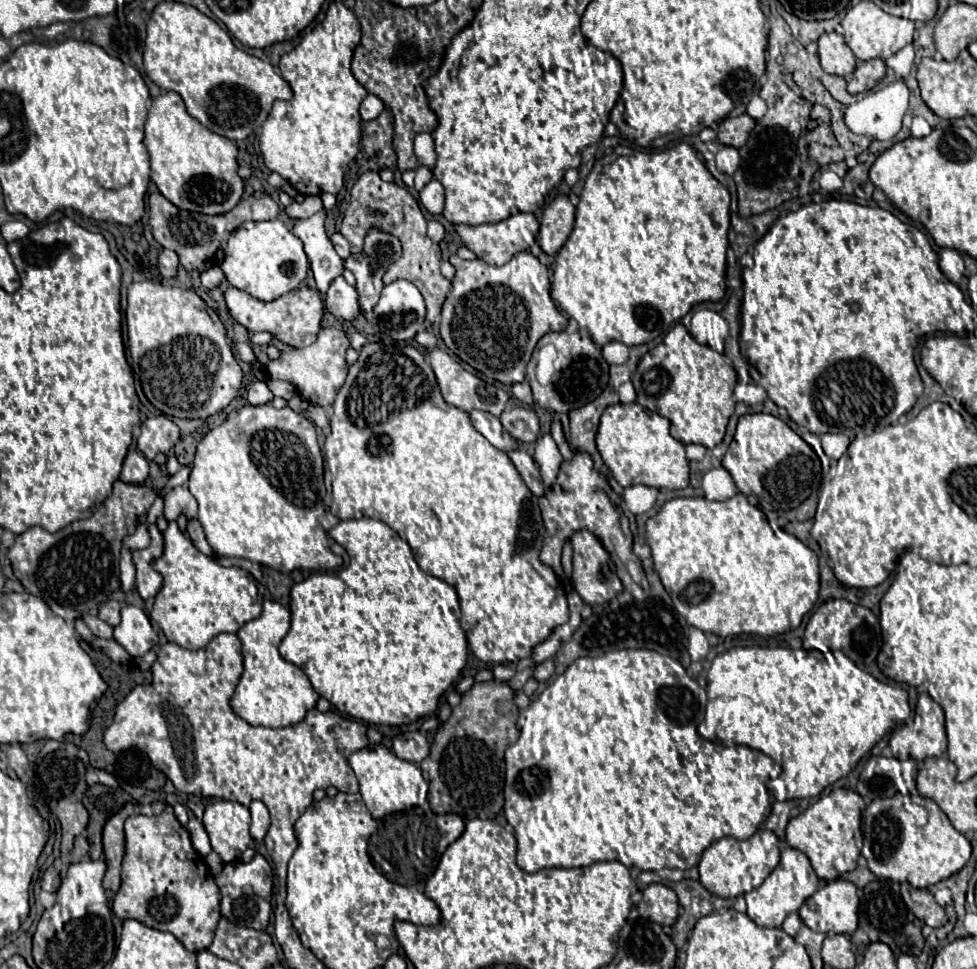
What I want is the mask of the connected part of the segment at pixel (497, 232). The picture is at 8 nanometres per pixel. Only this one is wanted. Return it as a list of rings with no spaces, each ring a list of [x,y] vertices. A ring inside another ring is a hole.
[[[516,213],[516,215],[512,215],[500,223],[494,223],[494,225],[454,225],[454,229],[460,235],[462,243],[478,259],[482,259],[490,265],[496,265],[496,267],[508,263],[514,253],[530,249],[538,237],[538,221],[532,213]]]

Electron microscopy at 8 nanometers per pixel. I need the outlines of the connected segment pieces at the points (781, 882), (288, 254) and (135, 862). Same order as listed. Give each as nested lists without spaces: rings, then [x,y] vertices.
[[[786,847],[782,851],[778,867],[770,873],[770,877],[766,877],[766,881],[760,887],[744,895],[748,903],[748,917],[760,927],[780,927],[784,917],[790,913],[796,913],[800,905],[818,889],[818,885],[820,885],[820,879],[812,869],[810,859],[802,851],[794,847]]]
[[[248,221],[230,235],[224,263],[220,267],[232,287],[246,291],[260,301],[274,301],[304,281],[308,257],[300,239],[282,221]]]
[[[170,805],[160,815],[132,815],[124,823],[126,855],[122,887],[114,895],[112,911],[120,919],[136,919],[152,929],[172,933],[188,951],[204,951],[220,921],[220,889],[204,859],[194,851],[190,833],[180,825]]]

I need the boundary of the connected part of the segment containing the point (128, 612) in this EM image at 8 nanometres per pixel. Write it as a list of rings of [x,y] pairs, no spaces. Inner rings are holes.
[[[136,605],[122,607],[122,621],[114,627],[114,639],[132,657],[142,657],[158,645],[158,633],[152,629],[148,615]]]

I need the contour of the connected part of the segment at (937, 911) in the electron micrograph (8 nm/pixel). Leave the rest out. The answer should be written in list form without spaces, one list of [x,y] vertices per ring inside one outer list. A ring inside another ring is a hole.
[[[916,889],[914,895],[912,895],[912,899],[914,899],[914,907],[912,907],[914,915],[920,921],[924,921],[926,925],[930,925],[930,927],[942,927],[948,921],[944,909],[932,899],[932,895],[928,891]]]

